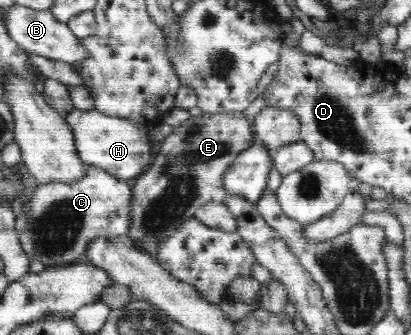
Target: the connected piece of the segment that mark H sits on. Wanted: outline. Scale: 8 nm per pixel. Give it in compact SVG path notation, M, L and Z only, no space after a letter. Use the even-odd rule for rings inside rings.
M78 109L64 114L64 119L73 130L77 155L93 167L102 168L115 178L134 180L152 163L156 148L150 140L148 126L134 124L133 121L119 116L106 116L97 110Z

